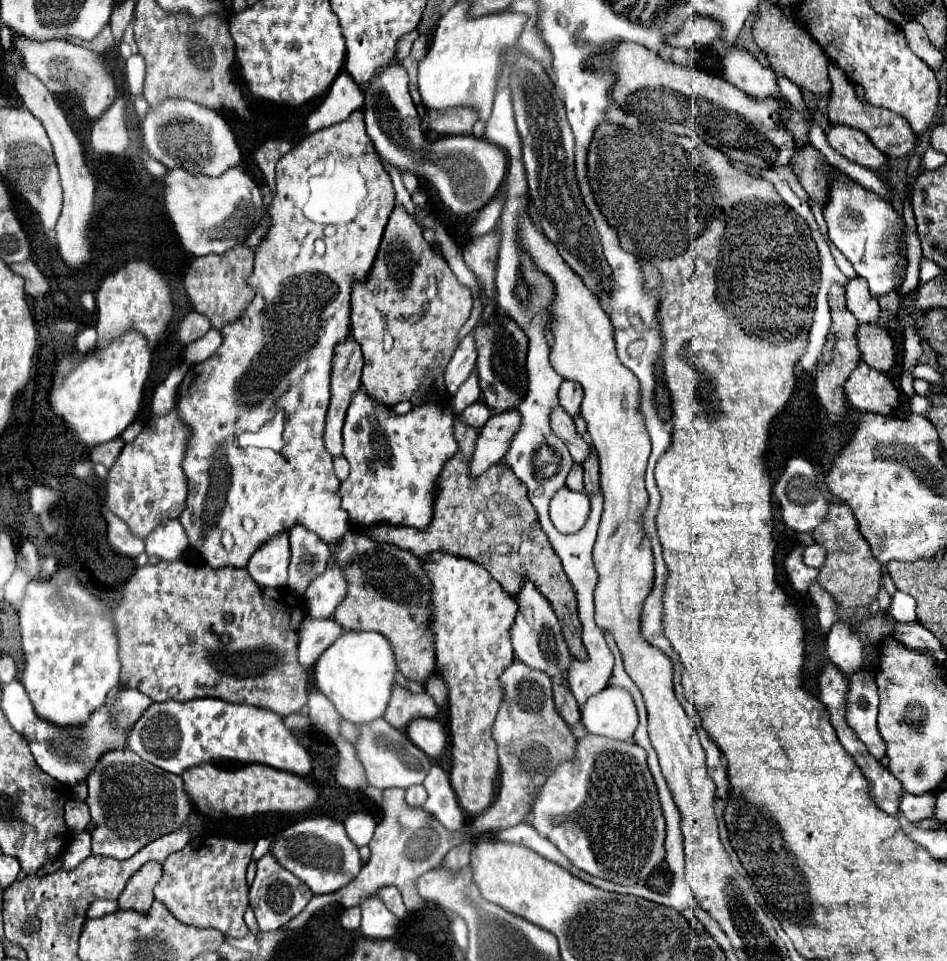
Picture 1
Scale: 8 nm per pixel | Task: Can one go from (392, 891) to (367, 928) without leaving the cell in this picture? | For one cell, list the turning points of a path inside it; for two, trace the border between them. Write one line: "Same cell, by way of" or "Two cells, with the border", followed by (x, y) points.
Two cells, with the border (377, 892), (379, 897), (386, 904), (386, 907), (400, 921)

